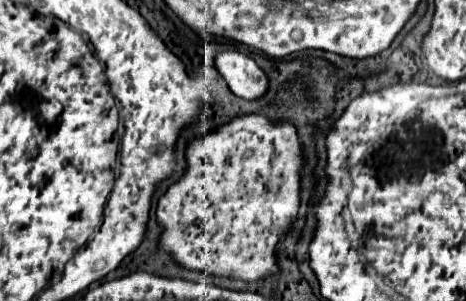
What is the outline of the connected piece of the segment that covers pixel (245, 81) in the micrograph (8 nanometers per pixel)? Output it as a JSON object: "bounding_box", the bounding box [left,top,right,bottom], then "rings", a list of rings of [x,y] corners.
{"bounding_box":[215,51,267,99],"rings":[[[239,51],[217,53],[215,67],[221,73],[221,77],[227,81],[229,89],[243,99],[257,99],[267,91],[265,73],[251,57]]]}

